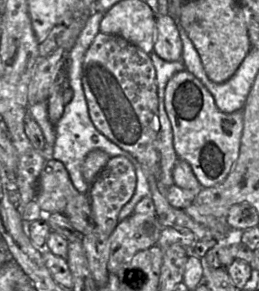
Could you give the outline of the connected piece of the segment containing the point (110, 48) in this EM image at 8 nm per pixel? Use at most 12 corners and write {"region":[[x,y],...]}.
{"region":[[100,32],[83,58],[96,129],[142,166],[163,228],[227,234],[166,198],[156,70],[150,55]]}

